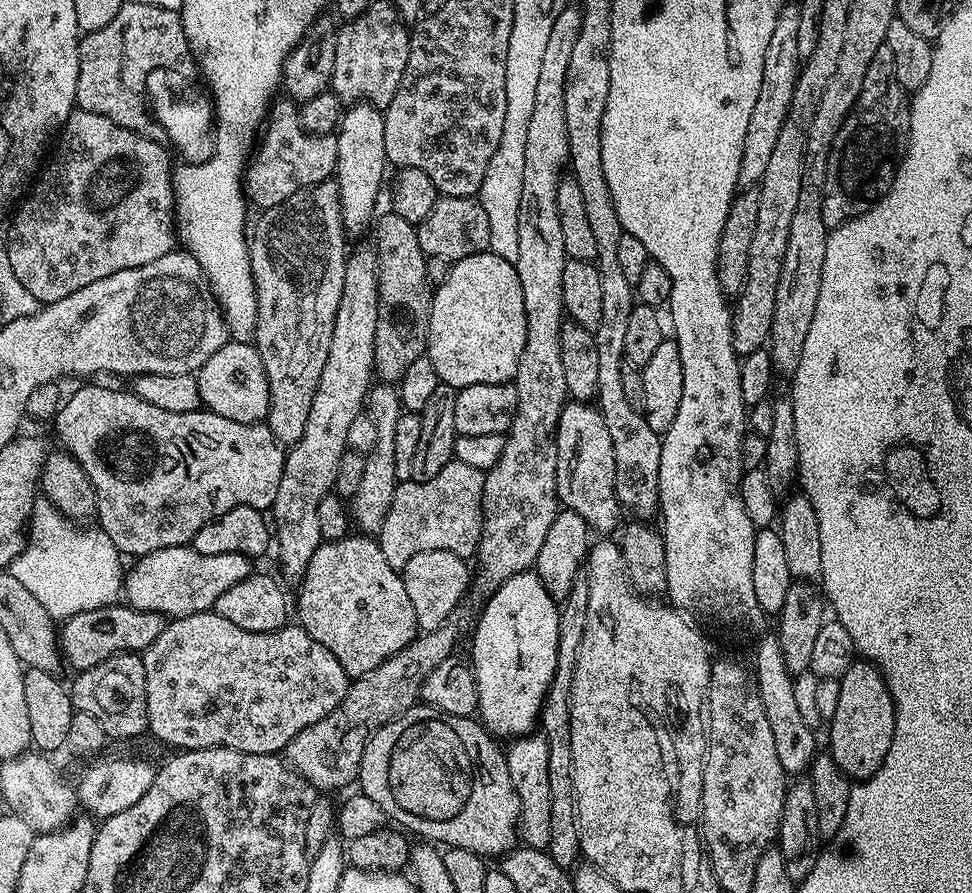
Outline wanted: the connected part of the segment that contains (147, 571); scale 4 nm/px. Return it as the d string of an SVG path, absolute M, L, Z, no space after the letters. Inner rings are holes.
M170 546L159 548L150 554L139 557L131 569L127 569L122 585L122 596L128 607L137 608L143 612L160 612L166 618L189 616L195 612L207 612L215 609L218 598L234 586L234 582L242 582L242 578L253 575L253 561L242 552L227 552L226 554L202 554L191 546Z

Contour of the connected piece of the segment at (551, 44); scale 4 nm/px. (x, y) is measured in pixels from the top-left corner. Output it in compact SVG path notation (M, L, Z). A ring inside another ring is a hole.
M579 7L564 8L562 14L554 18L554 27L550 29L550 39L546 42L538 74L538 87L534 89L534 110L530 114L530 126L526 126L526 170L522 170L522 198L518 205L518 262L515 264L518 282L522 282L522 302L526 306L526 346L522 350L514 381L518 406L512 426L504 437L504 449L498 462L484 473L484 525L474 557L475 563L480 563L480 569L477 572L475 569L474 572L474 592L480 598L491 596L498 590L498 586L502 586L502 582L506 582L506 578L529 571L535 565L538 550L542 550L542 541L550 531L550 522L554 522L556 515L562 511L556 494L556 427L560 412L569 399L560 349L560 327L566 319L562 274L568 255L562 246L562 222L558 219L558 186L568 164L566 70L570 67L570 57L578 34L582 34L582 14Z

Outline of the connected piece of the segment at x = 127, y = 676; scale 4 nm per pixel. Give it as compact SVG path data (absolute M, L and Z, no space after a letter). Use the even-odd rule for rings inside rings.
M117 652L115 656L98 662L90 670L79 673L77 680L70 684L72 707L77 712L90 714L106 730L109 741L132 740L148 732L148 711L146 710L146 666L135 652Z

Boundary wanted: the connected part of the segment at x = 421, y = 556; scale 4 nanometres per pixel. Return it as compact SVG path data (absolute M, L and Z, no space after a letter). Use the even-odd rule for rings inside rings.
M422 550L406 562L402 569L406 594L414 605L416 627L421 633L438 630L457 611L460 599L470 592L469 561L459 552L450 550Z

